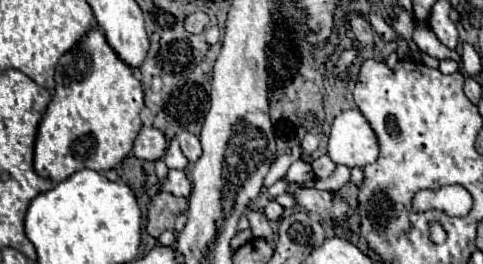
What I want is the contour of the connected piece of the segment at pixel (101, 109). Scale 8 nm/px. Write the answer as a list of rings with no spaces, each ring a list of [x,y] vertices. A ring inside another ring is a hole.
[[[99,29],[89,31],[77,47],[65,53],[55,67],[55,93],[39,123],[35,139],[35,173],[49,181],[63,181],[67,175],[79,171],[79,167],[91,167],[93,171],[115,169],[129,153],[135,143],[135,135],[141,131],[141,109],[143,109],[143,89],[135,73],[113,53],[107,45],[105,35]]]

